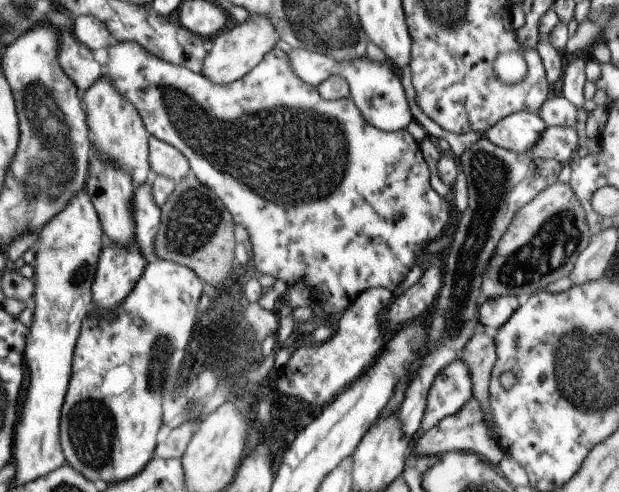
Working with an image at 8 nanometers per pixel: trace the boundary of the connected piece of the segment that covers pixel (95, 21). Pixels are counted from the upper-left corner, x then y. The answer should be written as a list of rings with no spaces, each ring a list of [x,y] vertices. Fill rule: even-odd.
[[[78,16],[73,24],[74,36],[93,51],[107,50],[115,43],[107,24],[95,16]]]

